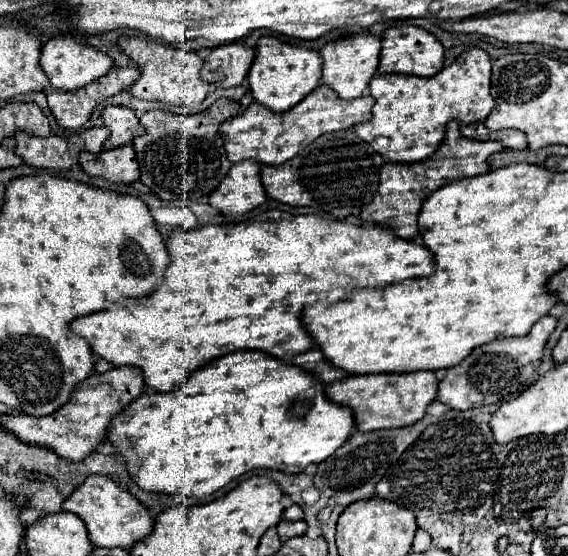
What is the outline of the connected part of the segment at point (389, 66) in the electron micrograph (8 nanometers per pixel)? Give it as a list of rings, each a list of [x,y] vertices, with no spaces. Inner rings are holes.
[[[413,25],[389,27],[381,38],[378,73],[381,75],[405,73],[417,77],[433,77],[443,69],[443,57],[445,57],[443,45],[429,31]]]

